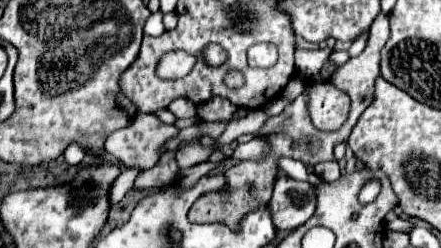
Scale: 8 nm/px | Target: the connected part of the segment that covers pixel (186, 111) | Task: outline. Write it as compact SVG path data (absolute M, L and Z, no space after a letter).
M178 98L172 101L168 109L180 119L187 119L197 115L196 104L184 98Z

